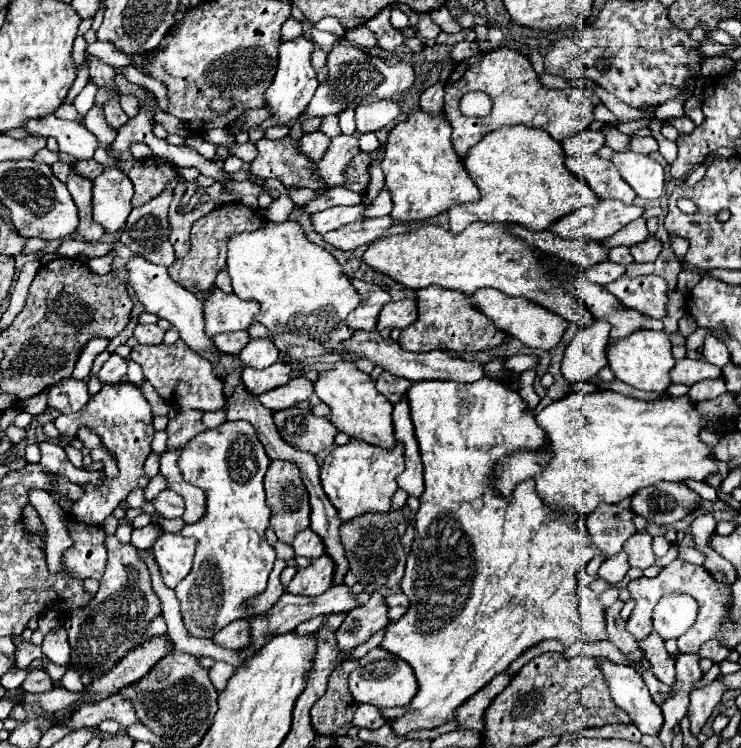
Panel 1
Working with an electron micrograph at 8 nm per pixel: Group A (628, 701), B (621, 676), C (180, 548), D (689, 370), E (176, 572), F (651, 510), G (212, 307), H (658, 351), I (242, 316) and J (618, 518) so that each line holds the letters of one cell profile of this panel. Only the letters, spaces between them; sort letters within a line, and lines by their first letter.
A B
C E
D
F
G I
H
J

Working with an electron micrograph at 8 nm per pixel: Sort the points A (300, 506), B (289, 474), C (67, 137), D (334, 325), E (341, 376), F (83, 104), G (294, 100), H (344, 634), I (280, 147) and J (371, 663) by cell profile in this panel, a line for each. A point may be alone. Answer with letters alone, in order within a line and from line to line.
A B
C
D
E
F
G
H
I
J

